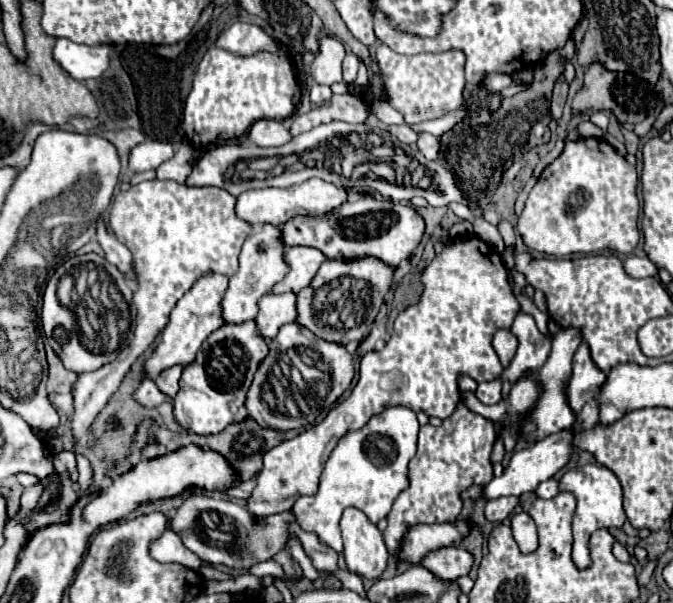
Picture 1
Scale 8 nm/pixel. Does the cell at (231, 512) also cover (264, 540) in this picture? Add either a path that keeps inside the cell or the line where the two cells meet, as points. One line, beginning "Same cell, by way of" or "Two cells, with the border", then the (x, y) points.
Same cell, by way of (245, 522)

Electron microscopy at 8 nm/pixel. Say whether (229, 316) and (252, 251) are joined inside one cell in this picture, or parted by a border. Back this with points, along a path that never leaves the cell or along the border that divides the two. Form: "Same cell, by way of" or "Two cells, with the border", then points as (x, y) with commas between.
Same cell, by way of (238, 283)

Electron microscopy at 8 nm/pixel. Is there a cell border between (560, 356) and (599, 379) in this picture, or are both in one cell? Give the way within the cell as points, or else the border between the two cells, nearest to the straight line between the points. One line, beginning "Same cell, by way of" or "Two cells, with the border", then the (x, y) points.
Two cells, with the border (576, 414), (569, 407), (565, 387), (572, 373), (573, 355), (576, 353), (579, 345), (584, 342)

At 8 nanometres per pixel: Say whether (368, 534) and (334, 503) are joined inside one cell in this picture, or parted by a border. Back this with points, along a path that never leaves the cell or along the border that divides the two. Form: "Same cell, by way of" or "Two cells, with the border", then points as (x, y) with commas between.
Two cells, with the border (343, 553), (344, 545), (340, 522), (343, 511), (346, 508), (350, 506), (357, 507), (373, 523), (377, 524)

